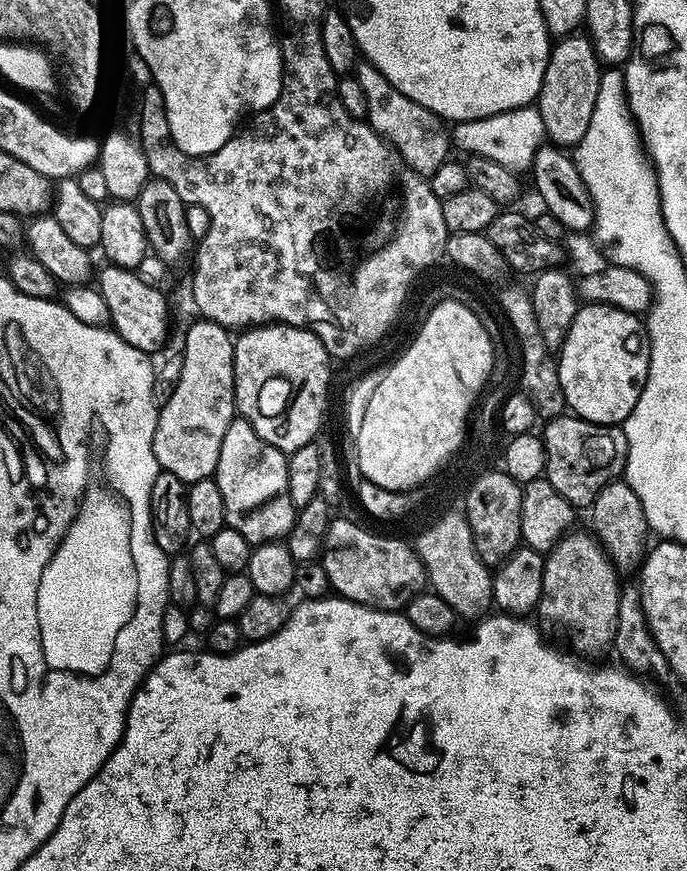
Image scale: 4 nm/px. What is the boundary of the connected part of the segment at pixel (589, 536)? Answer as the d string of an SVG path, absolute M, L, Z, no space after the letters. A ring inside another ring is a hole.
M576 531L561 537L544 556L538 613L558 635L565 636L573 644L571 647L577 653L596 652L599 648L608 648L615 638L621 573L591 531Z

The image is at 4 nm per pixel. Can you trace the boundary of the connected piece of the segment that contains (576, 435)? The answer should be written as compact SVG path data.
M575 414L553 416L542 431L546 462L544 476L574 506L591 506L598 490L617 479L628 461L628 440L620 426L595 424Z

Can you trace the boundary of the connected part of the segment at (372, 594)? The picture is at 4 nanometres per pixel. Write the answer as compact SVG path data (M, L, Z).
M333 519L329 523L324 535L322 563L331 591L343 596L345 600L364 604L367 608L399 609L405 597L415 593L421 587L419 584L423 585L426 580L424 567L409 541L407 544L392 536L367 532L352 520Z

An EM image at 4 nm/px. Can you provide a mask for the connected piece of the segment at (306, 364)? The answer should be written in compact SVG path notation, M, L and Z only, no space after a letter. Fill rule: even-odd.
M261 324L241 331L234 340L234 374L236 375L236 411L270 446L279 452L290 454L317 439L321 426L317 423L322 410L328 412L328 383L332 380L332 368L328 351L323 342L307 328L295 328L289 324Z

